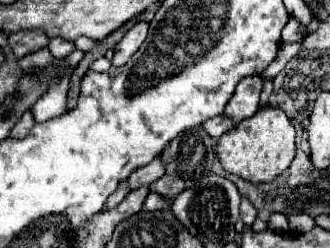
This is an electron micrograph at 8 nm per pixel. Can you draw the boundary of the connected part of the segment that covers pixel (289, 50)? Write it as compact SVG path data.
M302 42L300 43L282 43L278 53L272 63L260 73L260 77L265 79L273 79L286 64L296 56L301 50Z

